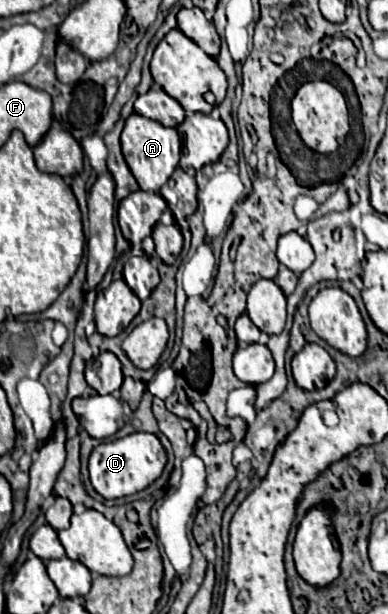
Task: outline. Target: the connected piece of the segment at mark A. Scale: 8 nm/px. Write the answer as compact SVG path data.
M132 113L126 119L124 131L122 131L122 153L140 189L158 193L160 187L170 179L172 171L176 169L180 159L180 149L182 149L182 141L174 127L164 127L162 123L146 119L138 113Z

